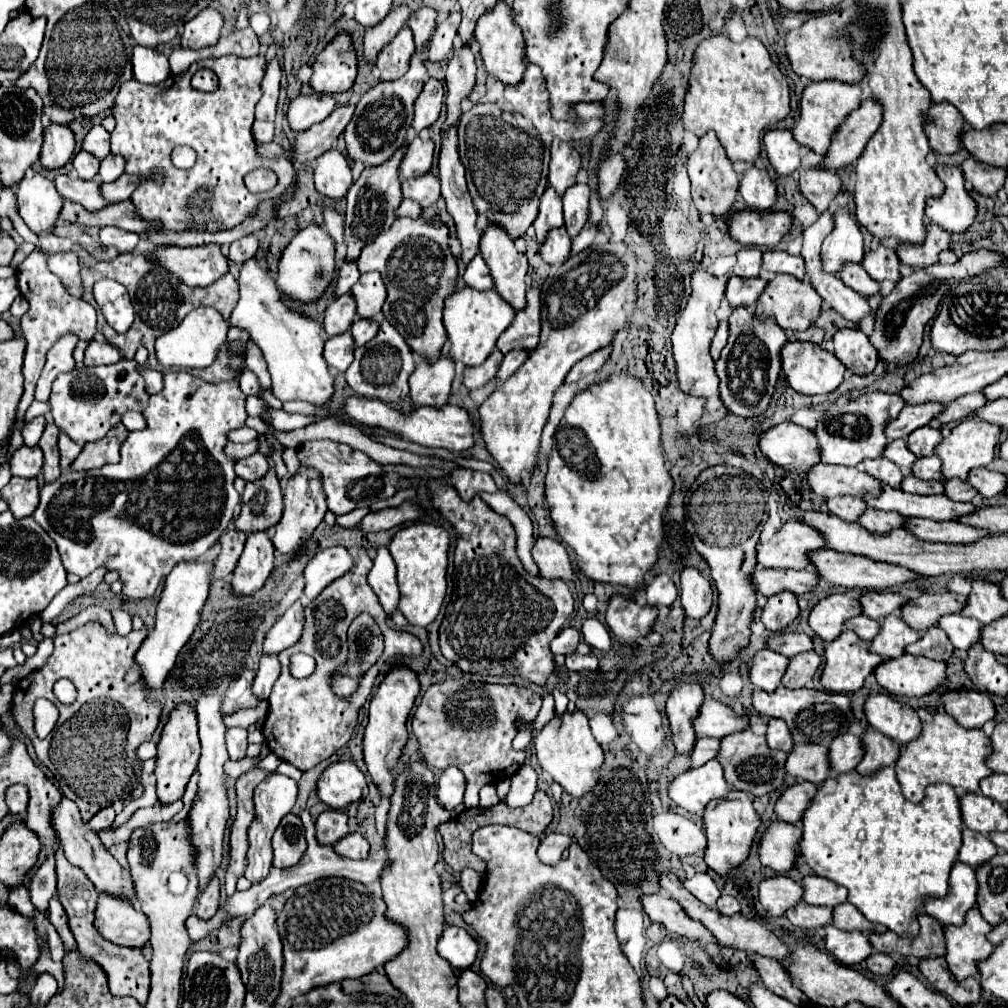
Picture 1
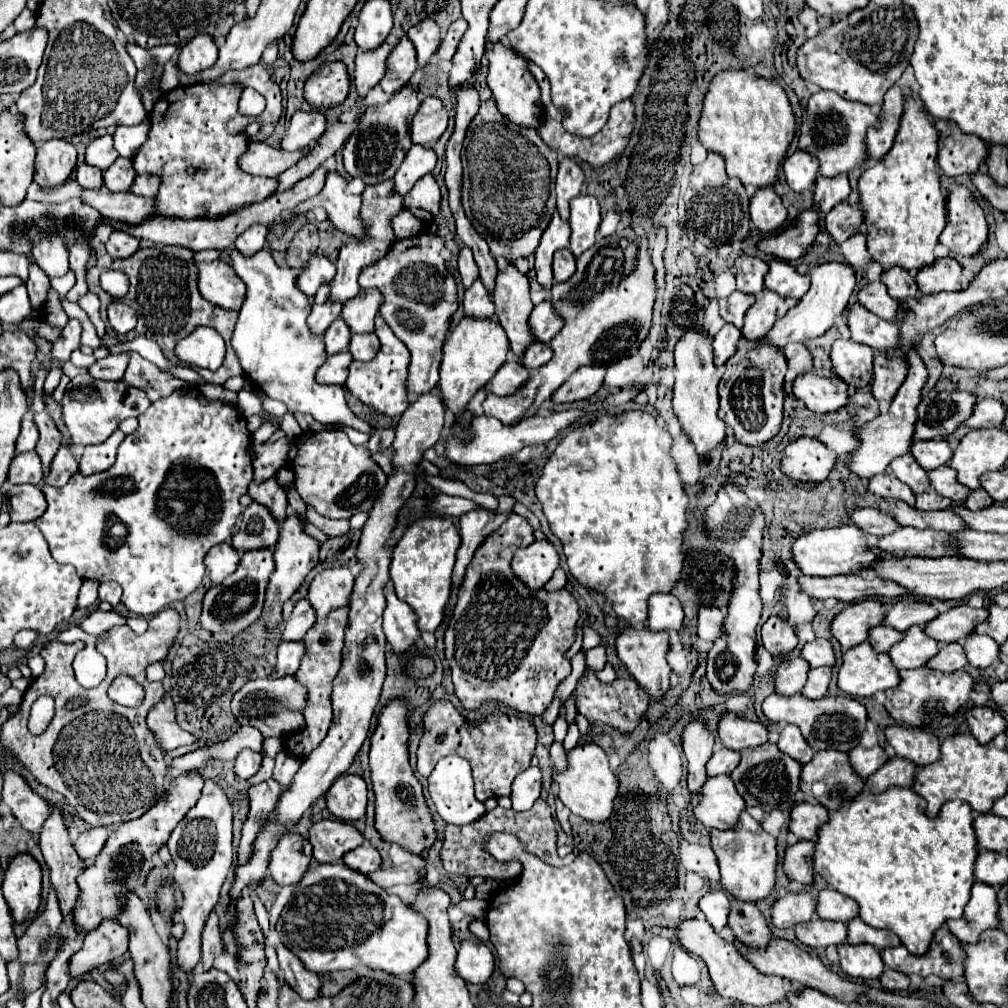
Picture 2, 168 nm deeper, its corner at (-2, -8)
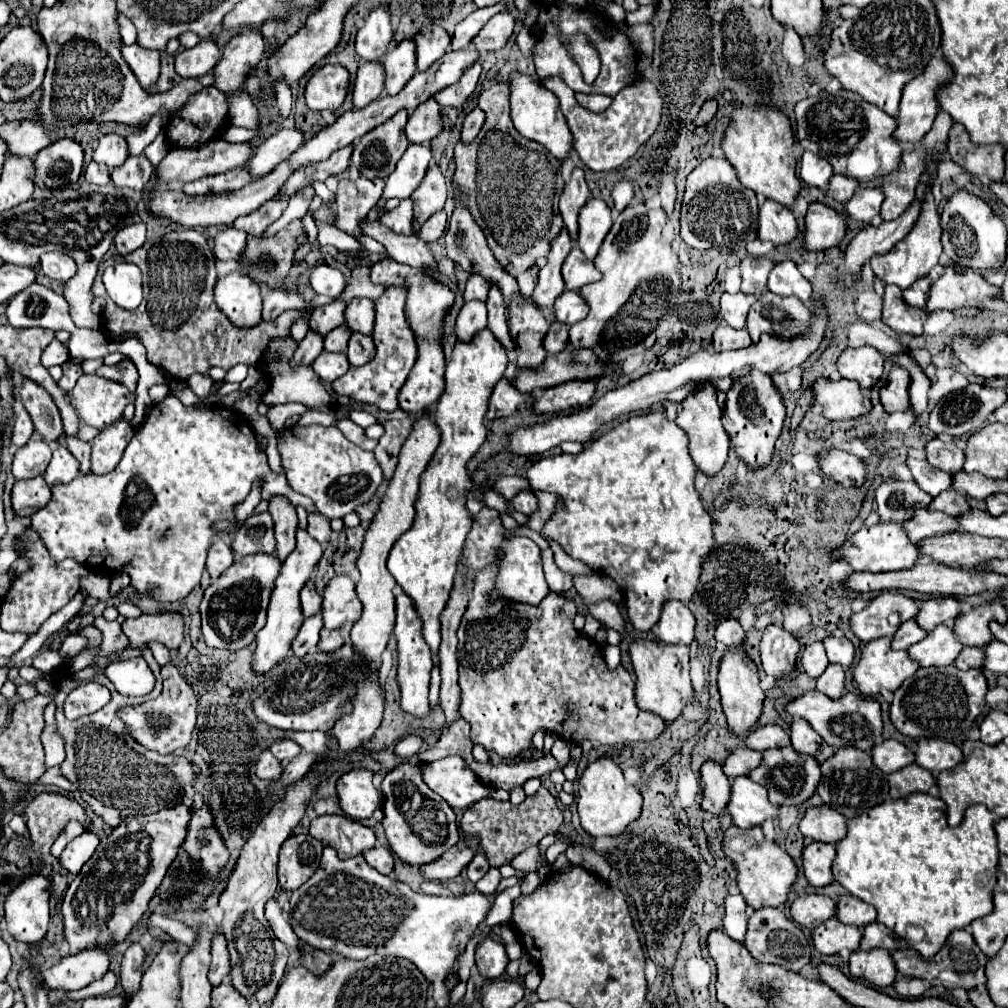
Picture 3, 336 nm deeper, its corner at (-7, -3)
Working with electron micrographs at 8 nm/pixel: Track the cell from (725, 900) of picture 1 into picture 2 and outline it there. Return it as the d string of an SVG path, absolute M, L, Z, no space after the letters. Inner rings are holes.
M733 902L731 904L729 928L735 934L737 942L741 942L745 946L763 948L763 946L767 946L769 938L773 938L763 914L751 902Z

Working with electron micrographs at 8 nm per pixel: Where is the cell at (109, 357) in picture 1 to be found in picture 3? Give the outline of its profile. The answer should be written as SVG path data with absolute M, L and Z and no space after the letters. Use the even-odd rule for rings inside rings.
M124 359L120 361L118 365L102 365L98 371L96 371L100 377L106 377L106 379L114 379L122 385L126 385L130 391L136 391L136 385L138 385L138 371L136 371L136 365L130 361L130 359Z

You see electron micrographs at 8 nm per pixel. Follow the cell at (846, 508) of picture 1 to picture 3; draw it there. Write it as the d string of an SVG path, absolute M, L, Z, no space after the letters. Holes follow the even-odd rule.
M916 509L914 517L906 521L904 529L908 531L908 537L922 537L922 539L960 531L958 517L950 517L946 513L938 513L930 509Z

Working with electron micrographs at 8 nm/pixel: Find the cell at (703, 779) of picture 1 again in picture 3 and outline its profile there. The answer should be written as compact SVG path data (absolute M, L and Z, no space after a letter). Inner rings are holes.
M750 777L734 779L728 811L734 819L734 825L742 829L750 829L754 825L762 825L766 819L780 817L780 807L768 801L766 787L750 781Z

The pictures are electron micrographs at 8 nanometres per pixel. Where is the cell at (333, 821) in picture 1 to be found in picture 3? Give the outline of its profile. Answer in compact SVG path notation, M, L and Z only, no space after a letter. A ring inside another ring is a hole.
M322 815L310 823L308 833L324 847L334 847L338 857L350 859L376 845L374 831L346 815Z

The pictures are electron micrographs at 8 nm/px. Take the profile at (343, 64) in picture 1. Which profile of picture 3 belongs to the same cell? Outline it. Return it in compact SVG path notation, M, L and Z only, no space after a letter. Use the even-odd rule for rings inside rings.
M342 65L320 67L306 85L306 105L312 111L336 111L348 93L348 71Z

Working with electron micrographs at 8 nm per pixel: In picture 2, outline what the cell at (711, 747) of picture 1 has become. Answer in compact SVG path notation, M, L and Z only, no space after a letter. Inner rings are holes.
M721 748L713 752L713 756L707 762L707 776L717 776L717 774L731 774L735 766L739 764L739 752Z

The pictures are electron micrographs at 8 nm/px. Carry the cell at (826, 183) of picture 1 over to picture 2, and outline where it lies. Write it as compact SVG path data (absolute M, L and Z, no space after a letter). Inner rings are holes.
M839 174L837 178L823 178L823 176L819 176L817 182L815 182L813 200L815 200L815 206L823 214L827 214L833 206L837 206L843 200L847 200L849 192L851 192L851 188L849 188L847 174Z

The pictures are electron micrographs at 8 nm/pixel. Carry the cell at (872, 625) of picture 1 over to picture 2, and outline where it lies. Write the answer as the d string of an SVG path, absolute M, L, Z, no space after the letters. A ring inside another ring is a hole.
M875 626L873 630L869 630L869 644L877 652L889 652L889 648L893 644L897 644L901 638L903 638L903 634L889 626Z

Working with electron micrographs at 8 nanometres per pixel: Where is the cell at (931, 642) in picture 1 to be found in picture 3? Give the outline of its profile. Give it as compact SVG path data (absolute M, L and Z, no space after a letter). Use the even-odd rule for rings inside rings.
M966 647L954 665L962 671L966 671L966 669L980 669L982 671L982 661L984 661L982 647Z

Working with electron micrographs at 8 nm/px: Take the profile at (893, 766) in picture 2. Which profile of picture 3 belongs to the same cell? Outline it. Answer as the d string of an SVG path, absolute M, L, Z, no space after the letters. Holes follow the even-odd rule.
M916 763L900 769L898 773L888 775L888 783L892 799L900 799L910 793L928 793L936 785L932 773L918 767Z

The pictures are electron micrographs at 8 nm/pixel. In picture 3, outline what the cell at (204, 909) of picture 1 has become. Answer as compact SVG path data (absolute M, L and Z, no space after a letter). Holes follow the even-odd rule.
M216 933L212 945L212 963L208 971L208 981L212 983L212 987L216 987L228 977L228 973L230 973L230 957L228 957L226 941L222 939L220 933Z

